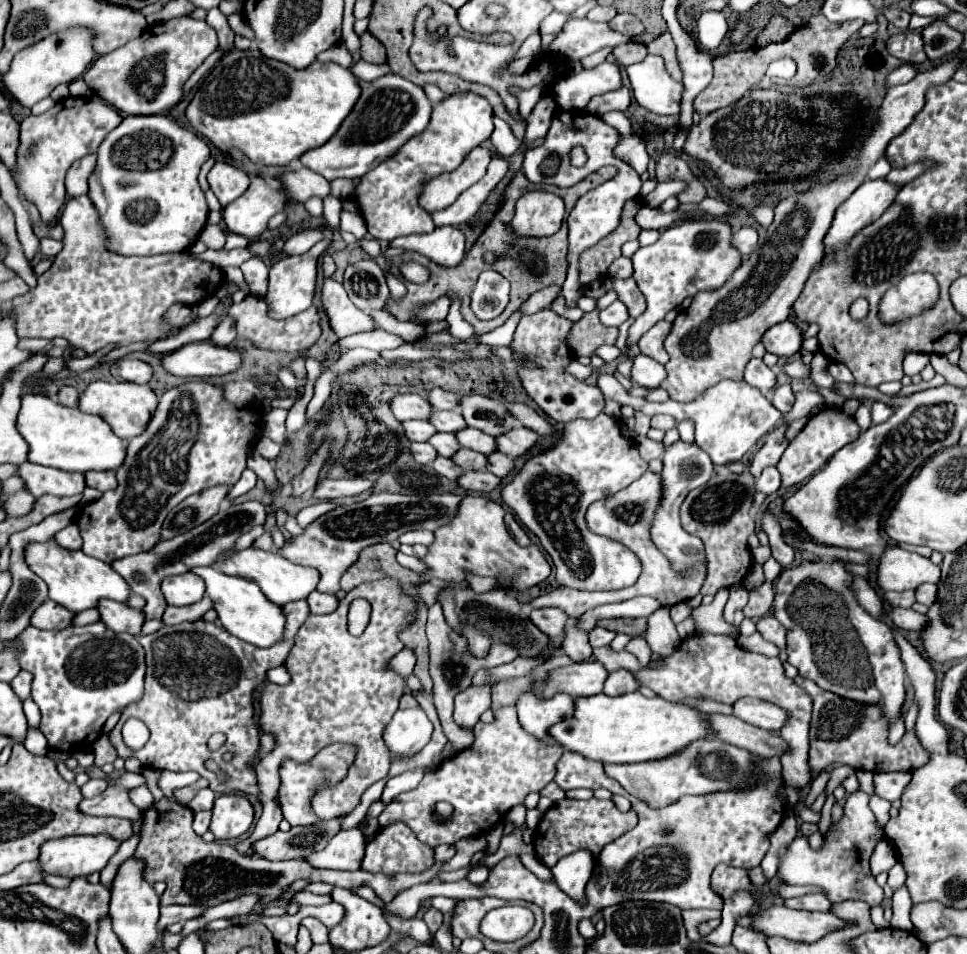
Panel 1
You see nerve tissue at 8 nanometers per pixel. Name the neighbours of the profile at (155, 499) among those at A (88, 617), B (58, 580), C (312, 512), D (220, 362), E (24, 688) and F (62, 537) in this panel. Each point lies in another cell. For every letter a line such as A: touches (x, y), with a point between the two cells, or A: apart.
A: apart
B: touches (94, 557)
C: apart
D: touches (196, 379)
E: apart
F: touches (80, 533)

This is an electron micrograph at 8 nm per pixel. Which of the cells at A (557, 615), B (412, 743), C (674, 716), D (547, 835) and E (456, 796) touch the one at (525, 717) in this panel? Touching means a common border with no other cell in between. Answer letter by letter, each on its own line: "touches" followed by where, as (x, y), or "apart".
A: apart
B: apart
C: touches (561, 720)
D: apart
E: touches (526, 730)

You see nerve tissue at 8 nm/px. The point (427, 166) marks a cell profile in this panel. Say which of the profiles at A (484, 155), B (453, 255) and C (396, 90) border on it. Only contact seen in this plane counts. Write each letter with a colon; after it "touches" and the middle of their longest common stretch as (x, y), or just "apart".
A: touches (441, 174)
B: touches (412, 234)
C: touches (400, 145)

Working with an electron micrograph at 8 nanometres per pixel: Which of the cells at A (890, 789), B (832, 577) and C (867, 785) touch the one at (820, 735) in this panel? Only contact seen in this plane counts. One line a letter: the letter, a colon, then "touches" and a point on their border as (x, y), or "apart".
A: touches (893, 771)
B: touches (845, 698)
C: touches (866, 770)

